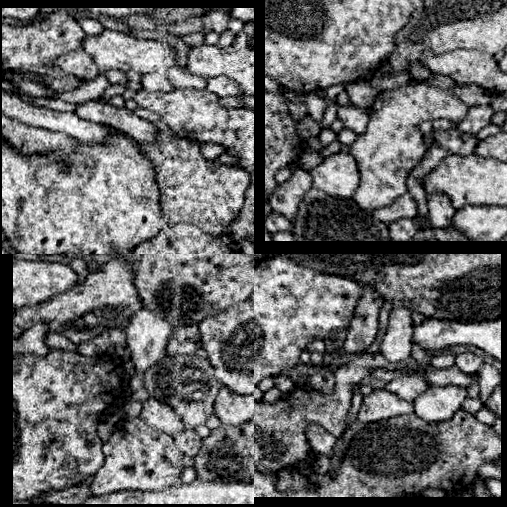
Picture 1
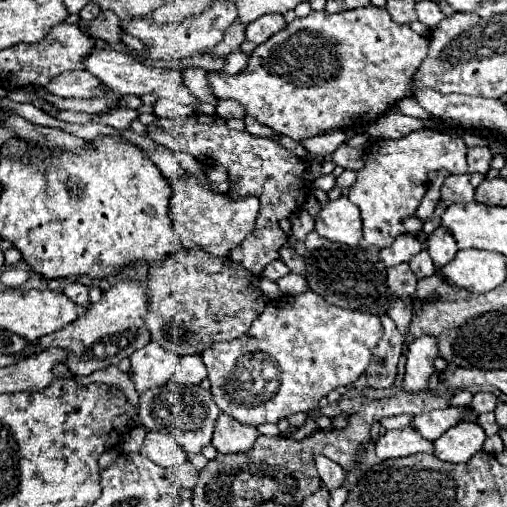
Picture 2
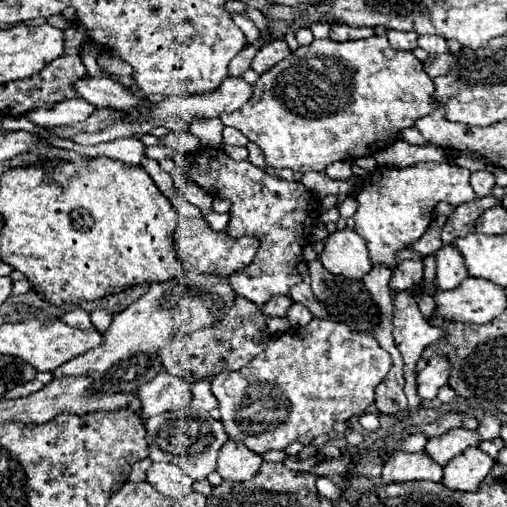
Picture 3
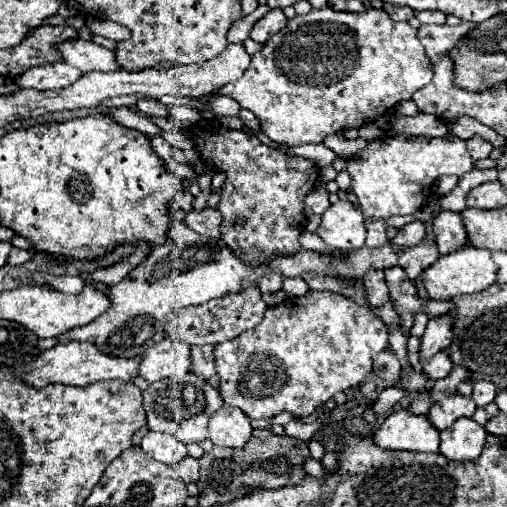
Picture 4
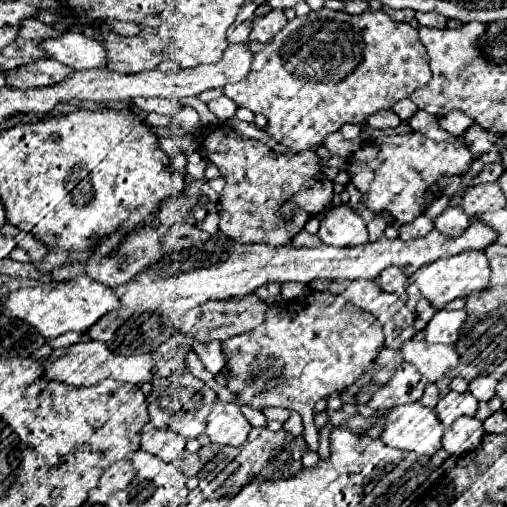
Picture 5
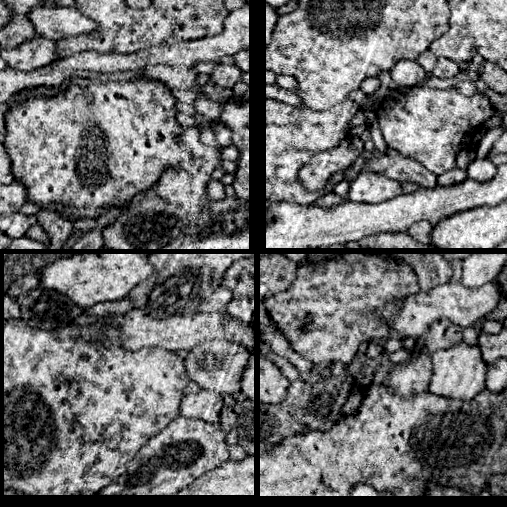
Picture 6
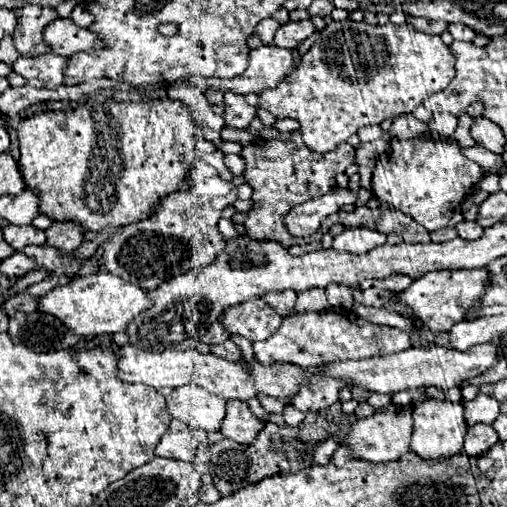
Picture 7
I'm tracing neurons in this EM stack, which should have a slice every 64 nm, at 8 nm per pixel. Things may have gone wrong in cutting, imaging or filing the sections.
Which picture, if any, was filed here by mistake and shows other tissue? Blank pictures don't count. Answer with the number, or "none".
none

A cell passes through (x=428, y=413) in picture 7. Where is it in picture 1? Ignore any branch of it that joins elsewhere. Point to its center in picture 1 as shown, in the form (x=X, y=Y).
(x=382, y=405)

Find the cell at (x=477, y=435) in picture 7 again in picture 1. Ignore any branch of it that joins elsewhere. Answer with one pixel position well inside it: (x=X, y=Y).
(x=437, y=405)

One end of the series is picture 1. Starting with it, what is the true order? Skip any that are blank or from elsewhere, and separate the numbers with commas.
1, 2, 3, 4, 5, 6, 7

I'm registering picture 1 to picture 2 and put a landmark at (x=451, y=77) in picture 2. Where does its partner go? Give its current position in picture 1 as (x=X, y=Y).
(x=449, y=32)

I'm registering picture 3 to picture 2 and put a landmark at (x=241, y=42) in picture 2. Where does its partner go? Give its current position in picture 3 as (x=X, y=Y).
(x=244, y=72)

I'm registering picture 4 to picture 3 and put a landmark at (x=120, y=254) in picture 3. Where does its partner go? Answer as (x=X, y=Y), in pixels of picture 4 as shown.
(x=116, y=223)

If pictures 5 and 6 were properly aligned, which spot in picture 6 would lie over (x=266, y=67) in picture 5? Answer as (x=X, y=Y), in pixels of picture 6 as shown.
(x=286, y=30)

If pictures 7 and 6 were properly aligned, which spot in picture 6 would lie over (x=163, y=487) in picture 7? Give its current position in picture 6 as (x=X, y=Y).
(x=191, y=449)

